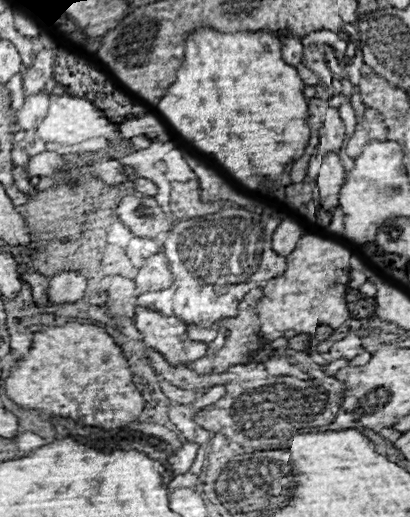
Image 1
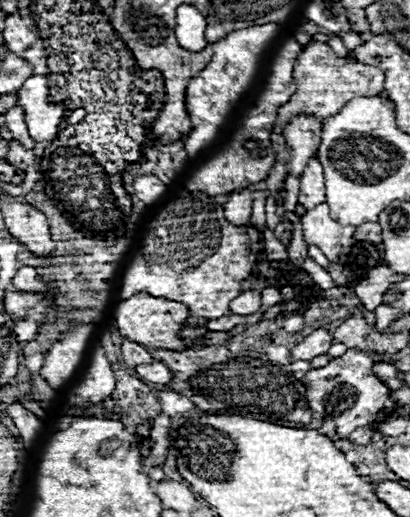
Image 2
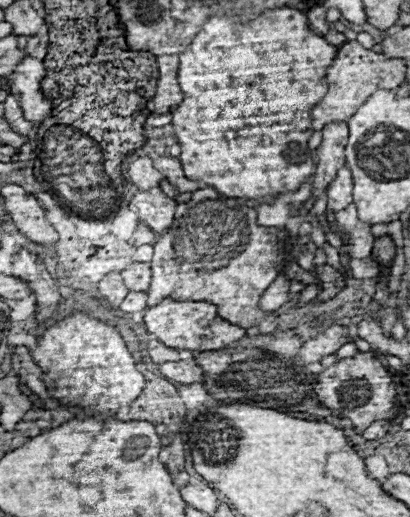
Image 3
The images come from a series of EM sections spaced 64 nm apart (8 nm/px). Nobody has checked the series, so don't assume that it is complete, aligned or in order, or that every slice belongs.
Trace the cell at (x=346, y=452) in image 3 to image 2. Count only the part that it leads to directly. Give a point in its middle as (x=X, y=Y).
(x=255, y=472)

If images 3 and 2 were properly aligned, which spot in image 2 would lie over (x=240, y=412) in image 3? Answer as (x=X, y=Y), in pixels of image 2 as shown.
(x=223, y=418)

